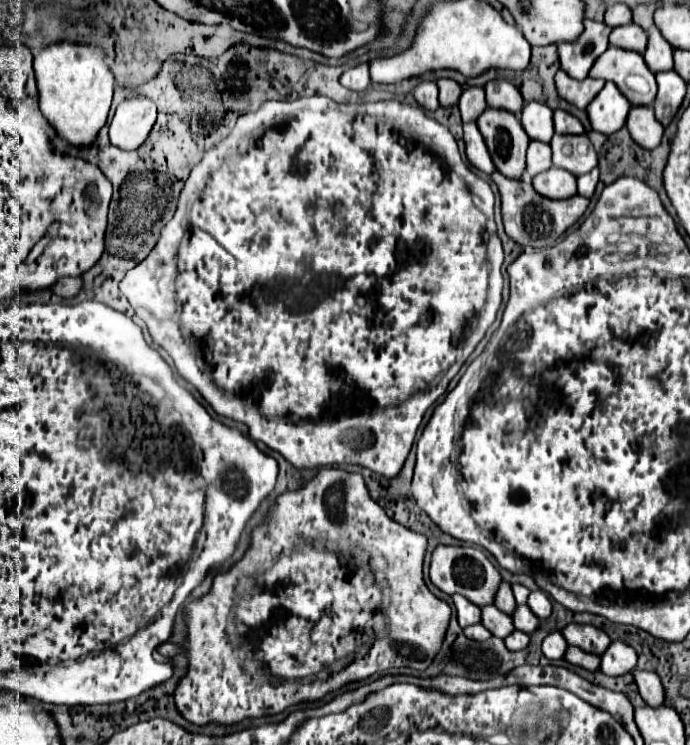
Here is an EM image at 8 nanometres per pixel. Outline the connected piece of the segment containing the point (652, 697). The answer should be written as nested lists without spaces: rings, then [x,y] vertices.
[[[636,667],[632,671],[632,675],[636,679],[636,685],[638,685],[642,699],[648,705],[662,705],[664,703],[664,687],[662,687],[660,677],[654,671],[642,671]]]

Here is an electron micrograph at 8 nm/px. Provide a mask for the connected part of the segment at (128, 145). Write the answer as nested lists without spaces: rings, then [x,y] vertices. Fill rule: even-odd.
[[[132,93],[120,103],[110,123],[112,145],[126,151],[138,149],[146,141],[154,121],[156,121],[156,105],[152,103],[152,99]]]

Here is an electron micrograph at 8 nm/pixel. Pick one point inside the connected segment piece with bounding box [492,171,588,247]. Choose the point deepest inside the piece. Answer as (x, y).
(531, 219)

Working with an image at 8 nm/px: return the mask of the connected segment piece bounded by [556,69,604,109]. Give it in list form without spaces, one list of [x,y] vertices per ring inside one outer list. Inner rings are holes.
[[[558,69],[556,87],[558,87],[558,95],[562,99],[570,101],[578,109],[586,109],[592,103],[592,99],[600,93],[600,89],[604,87],[604,79],[586,77],[582,81],[578,81],[578,79],[572,79],[566,71]]]

